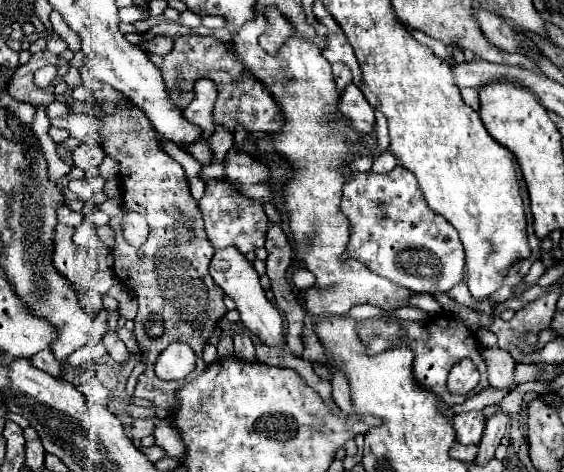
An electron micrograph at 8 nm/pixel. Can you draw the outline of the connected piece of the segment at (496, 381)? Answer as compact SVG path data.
M498 345L494 347L486 347L480 351L482 359L484 359L484 353L498 353L490 365L488 365L488 383L492 387L498 387L498 389L506 389L512 385L512 375L514 375L514 359L508 355L508 351L500 349Z

